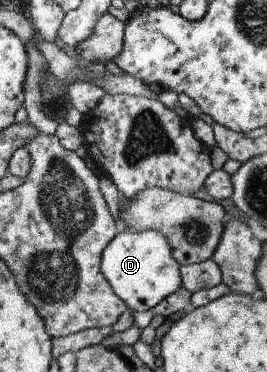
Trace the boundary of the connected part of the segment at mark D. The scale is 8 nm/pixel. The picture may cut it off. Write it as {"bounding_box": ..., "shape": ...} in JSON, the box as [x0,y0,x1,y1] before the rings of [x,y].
{"bounding_box":[100,229,182,311],"shape":[[[120,229],[118,234],[109,242],[109,245],[102,251],[100,270],[105,279],[110,283],[113,291],[124,301],[131,310],[147,311],[153,309],[167,296],[173,295],[181,286],[182,279],[180,265],[174,260],[169,242],[164,235],[155,230],[132,232],[127,229]]]}

